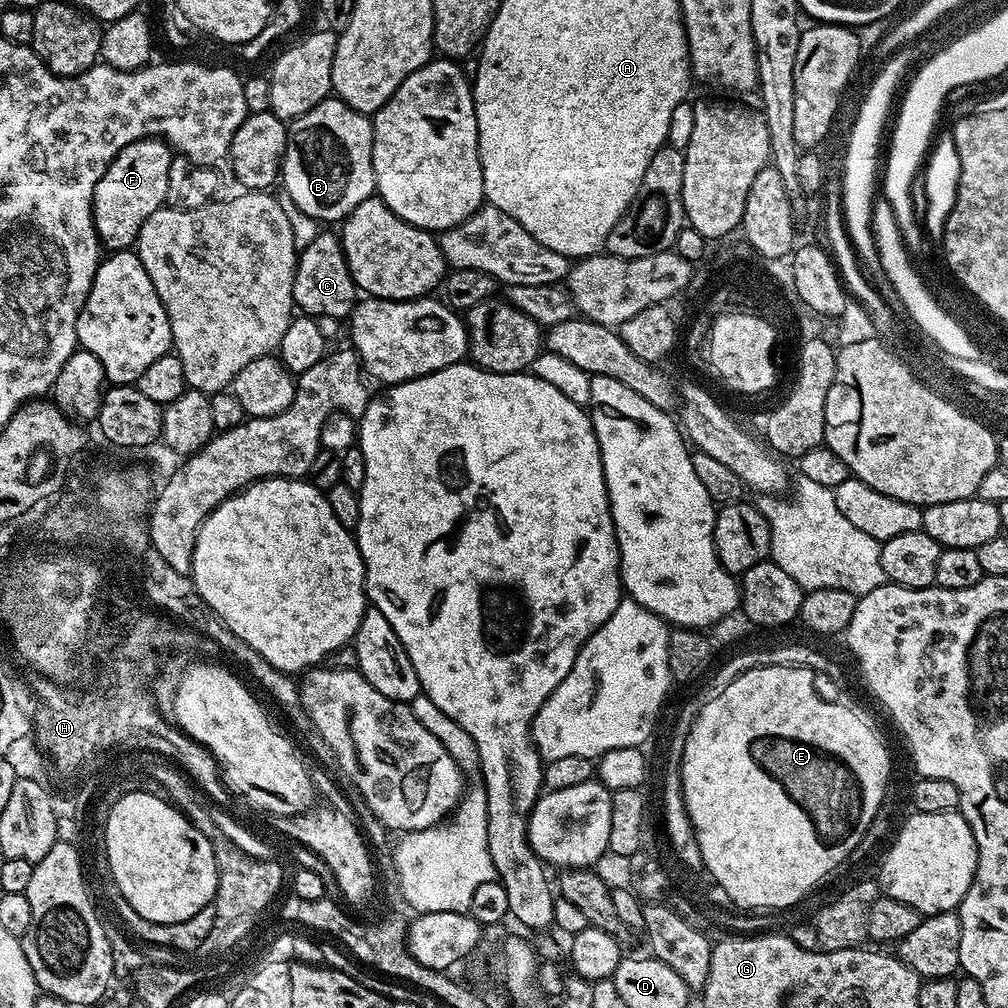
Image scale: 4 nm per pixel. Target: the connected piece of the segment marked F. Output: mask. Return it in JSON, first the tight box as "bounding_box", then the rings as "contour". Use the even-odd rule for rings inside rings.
{"bounding_box":[92,138,173,249],"contour":[[[162,138],[135,140],[119,152],[114,162],[110,162],[106,174],[98,178],[92,199],[92,221],[96,237],[105,249],[131,249],[142,230],[142,222],[165,207],[173,155],[173,149]]]}

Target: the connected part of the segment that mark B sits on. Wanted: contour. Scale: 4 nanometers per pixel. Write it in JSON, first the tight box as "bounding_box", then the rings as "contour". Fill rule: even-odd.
{"bounding_box":[282,98,376,221],"contour":[[[329,98],[318,102],[314,110],[306,110],[298,119],[288,124],[288,141],[284,147],[282,161],[283,191],[297,204],[298,210],[304,211],[310,218],[343,221],[362,202],[373,199],[376,192],[374,162],[372,161],[372,121],[365,113],[346,106],[346,102]]]}

